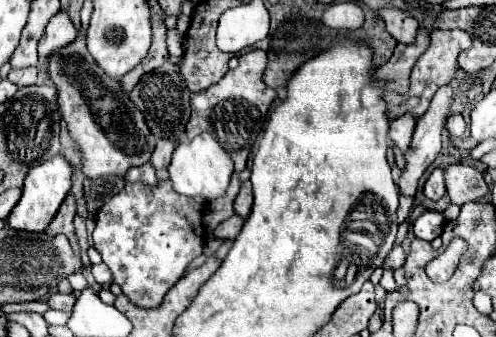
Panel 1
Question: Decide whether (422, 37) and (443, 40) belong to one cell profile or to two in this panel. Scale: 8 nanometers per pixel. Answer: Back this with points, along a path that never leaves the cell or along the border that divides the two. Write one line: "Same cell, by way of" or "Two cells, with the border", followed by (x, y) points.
Two cells, with the border (386, 92), (403, 94), (409, 90), (413, 67), (419, 60), (419, 57), (429, 48), (431, 42), (430, 35)

